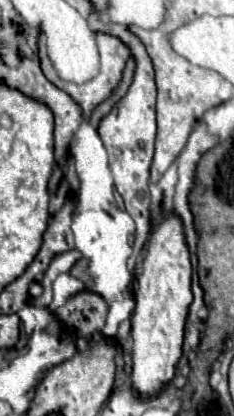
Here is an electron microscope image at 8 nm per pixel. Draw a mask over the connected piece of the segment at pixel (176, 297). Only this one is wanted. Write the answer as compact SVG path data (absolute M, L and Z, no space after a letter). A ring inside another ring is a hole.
M165 213L149 235L143 271L135 281L135 311L131 317L131 337L135 343L131 385L141 395L155 395L173 379L175 365L181 357L183 329L191 301L191 259L183 237L183 225L175 215Z

